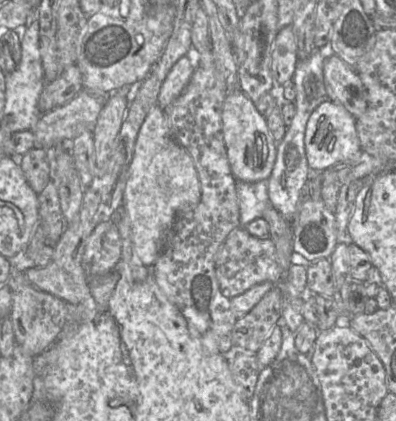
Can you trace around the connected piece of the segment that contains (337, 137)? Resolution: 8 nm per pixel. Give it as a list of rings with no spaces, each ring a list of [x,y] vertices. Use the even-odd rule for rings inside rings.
[[[330,100],[318,105],[310,115],[304,137],[306,157],[312,172],[322,172],[339,163],[357,159],[363,152],[356,130],[356,119]]]

